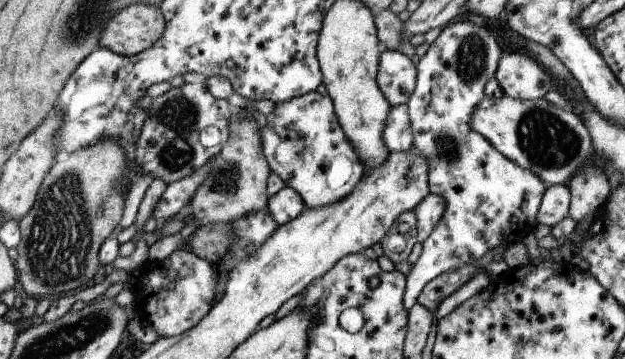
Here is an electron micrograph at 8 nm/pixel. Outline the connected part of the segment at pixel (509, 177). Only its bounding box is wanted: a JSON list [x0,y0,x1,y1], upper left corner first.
[402,21,546,312]

